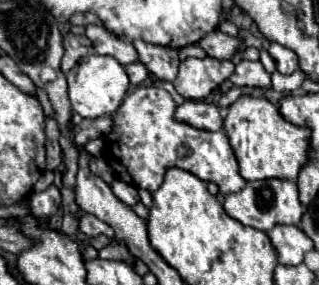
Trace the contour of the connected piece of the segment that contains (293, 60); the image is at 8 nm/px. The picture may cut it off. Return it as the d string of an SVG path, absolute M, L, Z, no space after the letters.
M272 42L270 48L268 48L268 52L274 58L276 70L280 74L292 74L294 70L298 70L298 58L296 58L296 54L290 48L284 48L284 46Z

